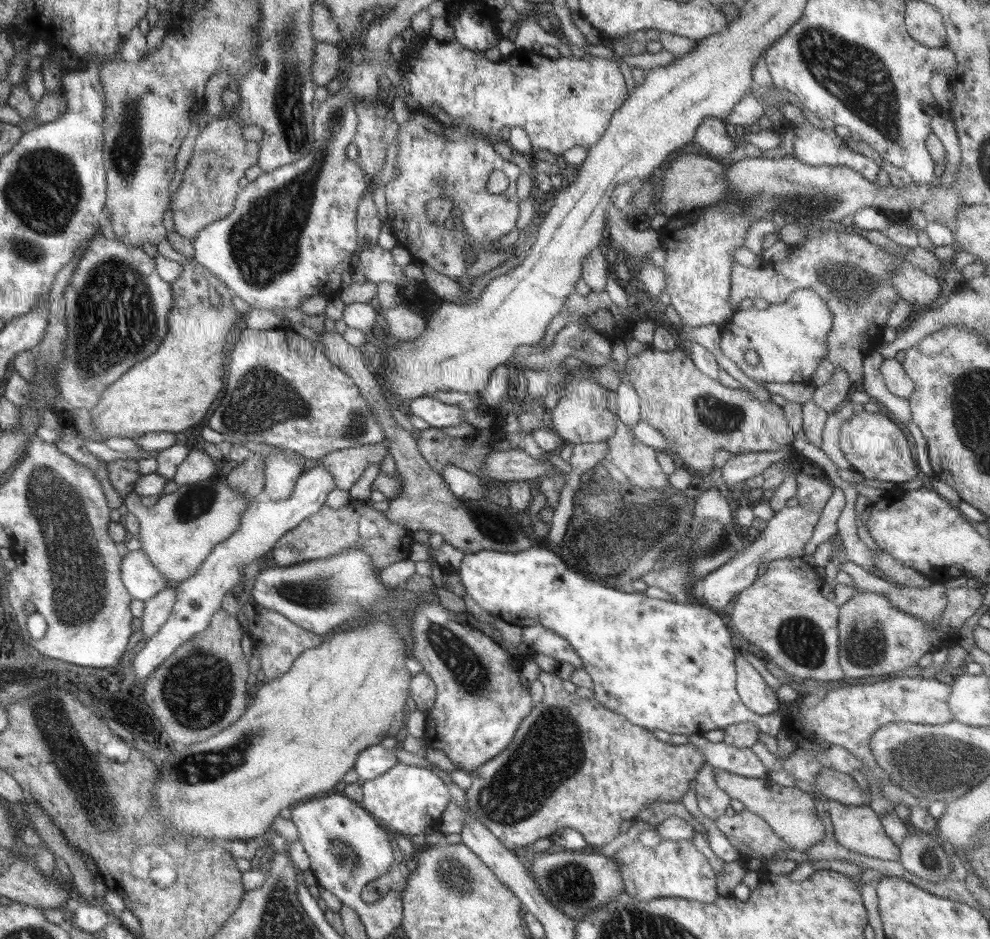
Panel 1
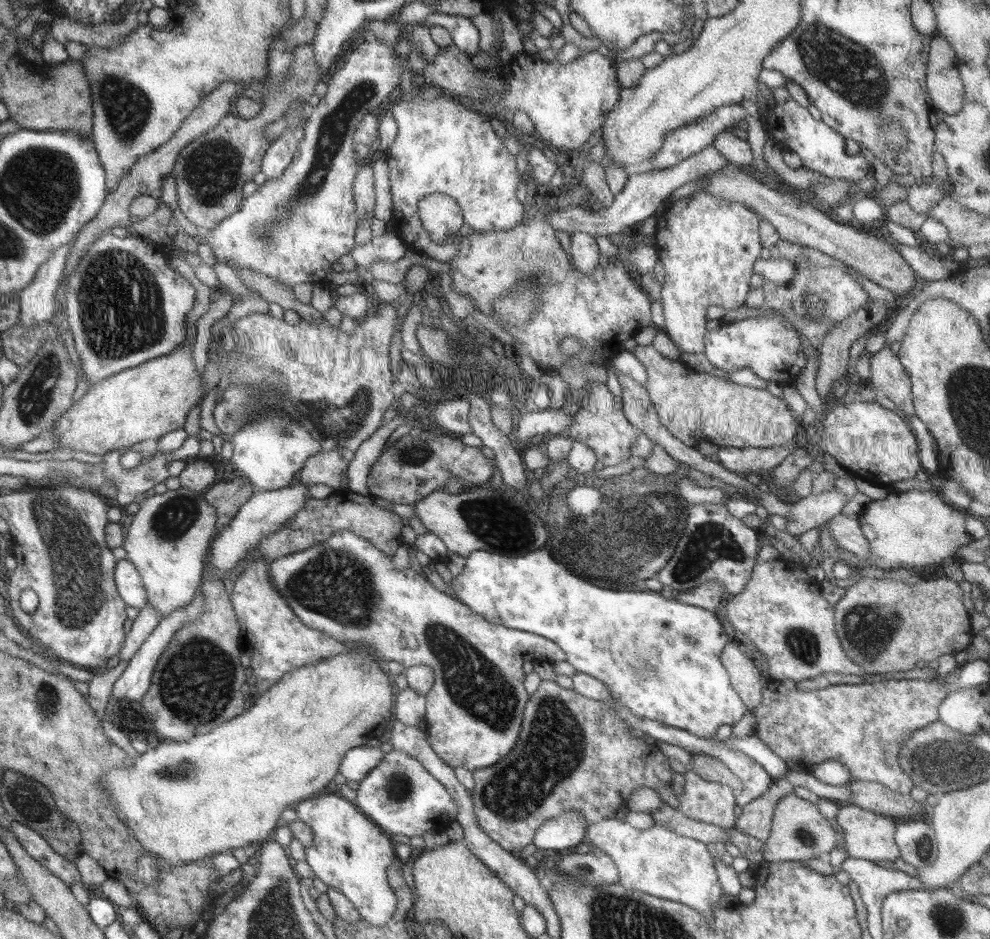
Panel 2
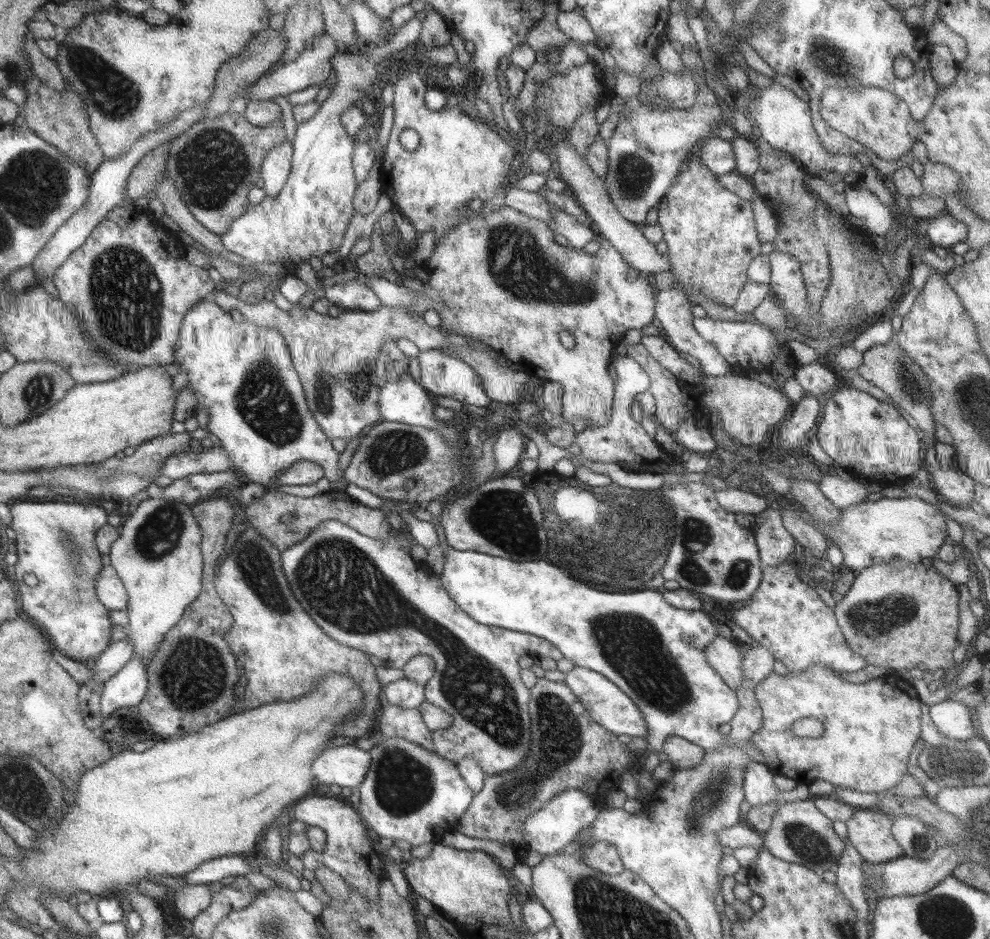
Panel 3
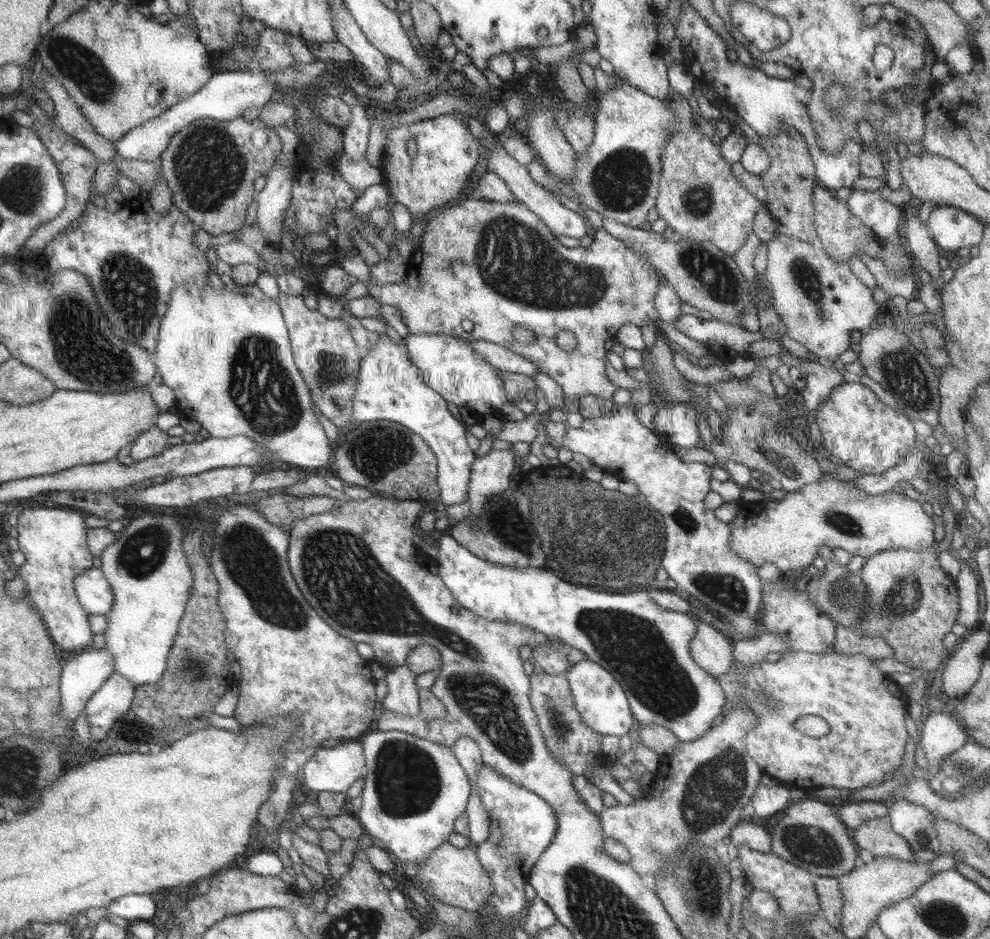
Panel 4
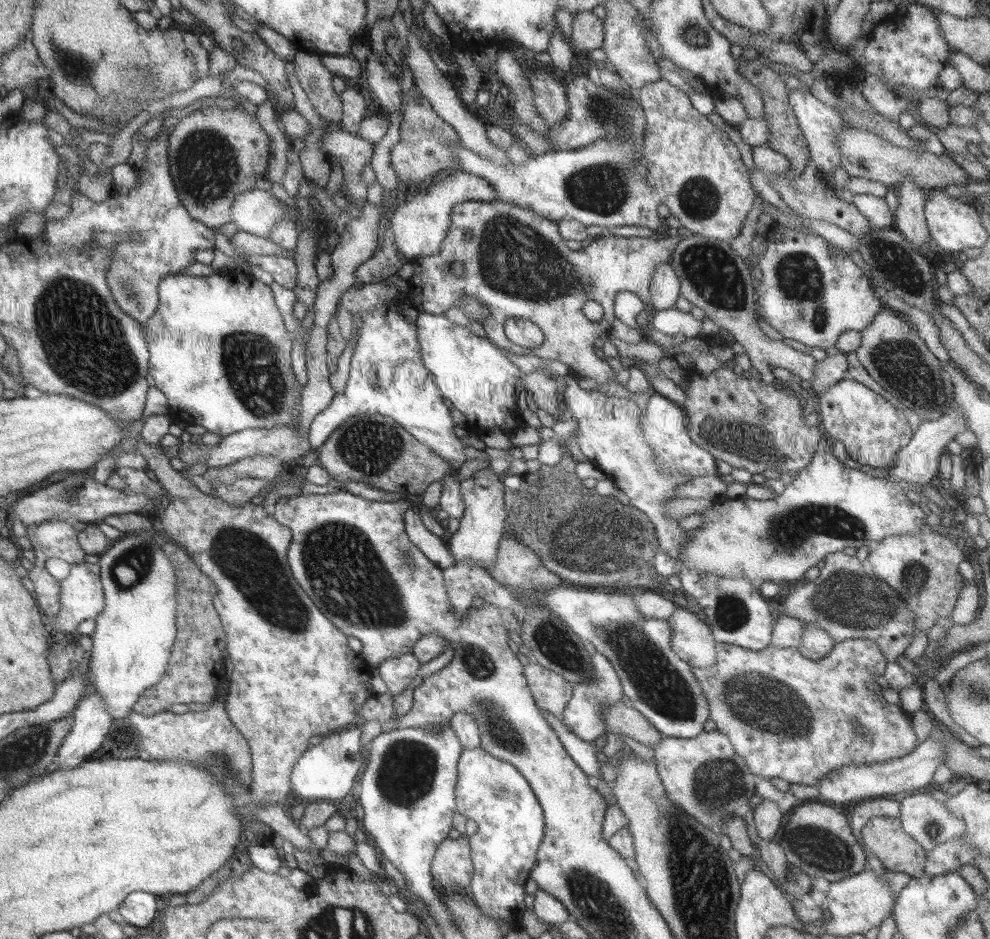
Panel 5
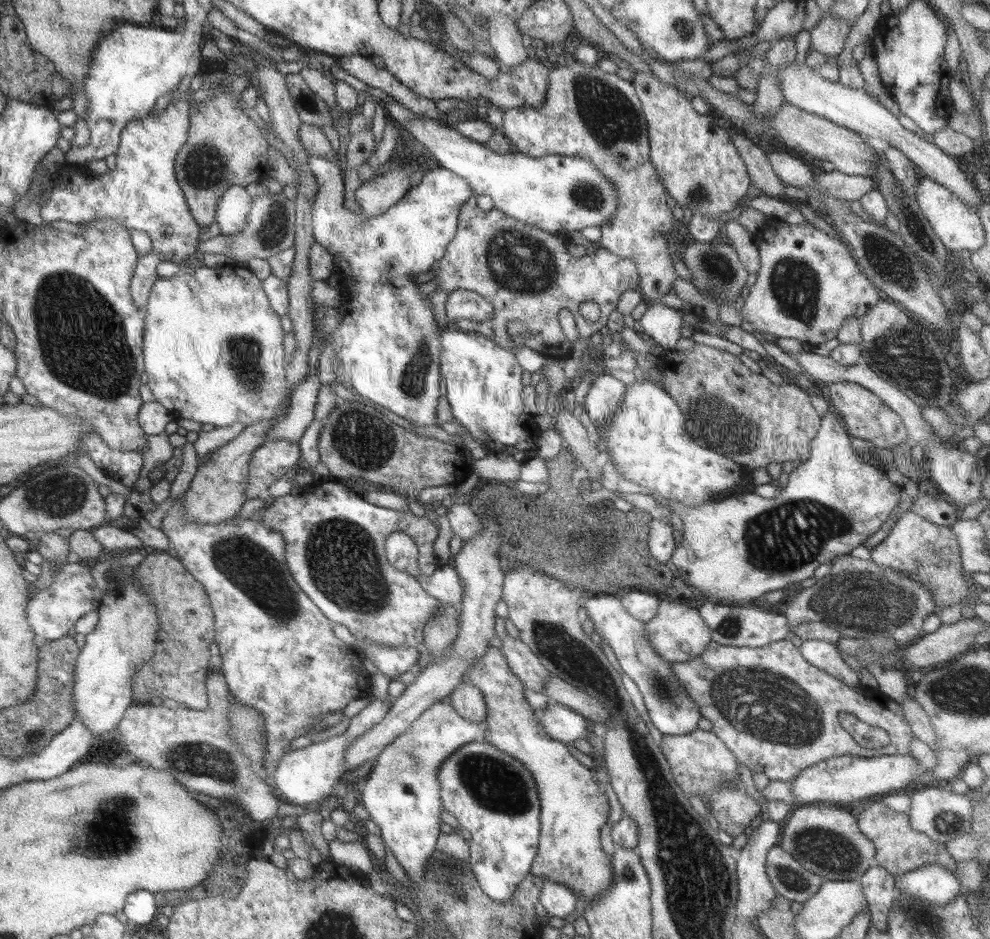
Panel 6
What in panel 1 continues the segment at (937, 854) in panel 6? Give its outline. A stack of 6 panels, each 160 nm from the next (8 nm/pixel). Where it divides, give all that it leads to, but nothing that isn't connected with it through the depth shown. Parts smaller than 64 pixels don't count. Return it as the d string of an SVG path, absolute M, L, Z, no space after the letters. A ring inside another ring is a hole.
M830 799L823 801L825 802L827 814L829 814L830 820L832 820L835 839L842 846L850 849L853 853L860 853L885 861L899 862L899 847L885 833L881 820L869 805L848 806Z

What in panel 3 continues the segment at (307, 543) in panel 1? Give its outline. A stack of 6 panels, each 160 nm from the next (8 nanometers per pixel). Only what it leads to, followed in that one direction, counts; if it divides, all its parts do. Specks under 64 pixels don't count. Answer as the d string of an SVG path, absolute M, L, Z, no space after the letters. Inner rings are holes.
M271 487L264 492L260 499L246 506L245 510L247 523L251 524L254 530L263 534L264 538L271 539L271 542L274 542L281 552L304 540L325 520L340 520L347 523L348 526L354 527L360 533L376 539L384 539L390 534L392 527L386 514L379 509L363 505L350 497L345 490L333 488L322 495L305 498L276 491L274 487Z

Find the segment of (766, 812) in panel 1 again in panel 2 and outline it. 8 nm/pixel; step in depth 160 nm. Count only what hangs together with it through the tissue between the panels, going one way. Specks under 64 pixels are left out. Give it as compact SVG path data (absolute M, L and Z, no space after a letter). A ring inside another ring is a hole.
M702 753L690 756L690 763L700 780L725 784L735 794L743 790L743 782L722 762ZM793 792L786 794L775 804L771 833L763 846L764 862L810 860L828 856L837 845L838 833L834 825L834 821L828 821L813 802L804 800Z

